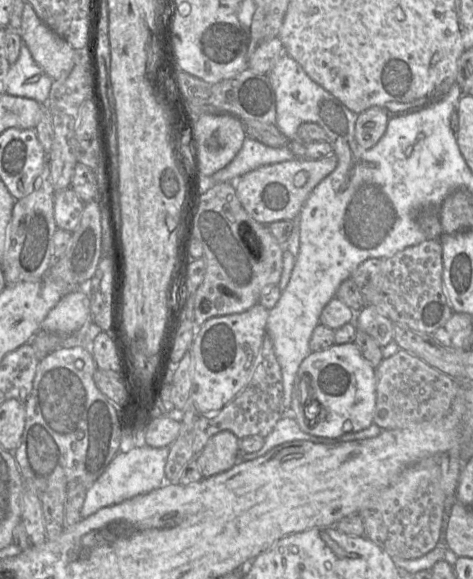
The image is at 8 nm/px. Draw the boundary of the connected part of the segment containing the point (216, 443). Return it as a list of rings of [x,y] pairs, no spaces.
[[[223,430],[213,435],[196,455],[203,477],[210,477],[232,468],[239,460],[239,438]]]

